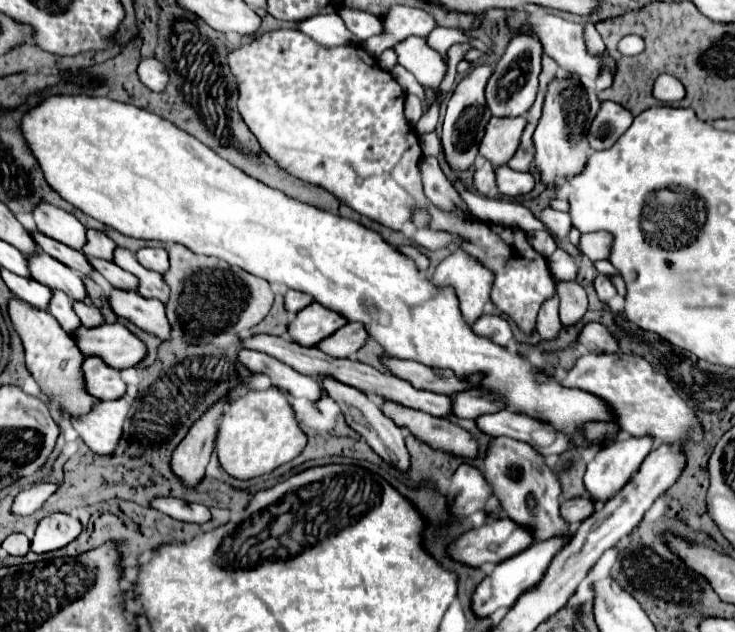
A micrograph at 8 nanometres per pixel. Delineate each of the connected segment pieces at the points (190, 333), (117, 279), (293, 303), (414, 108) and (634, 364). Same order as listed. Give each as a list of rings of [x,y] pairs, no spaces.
[[[173,245],[169,249],[169,271],[163,273],[163,281],[169,287],[169,299],[165,301],[167,319],[169,323],[181,323],[185,339],[193,345],[201,345],[205,333],[237,335],[249,331],[273,305],[273,291],[261,277],[225,265],[225,261],[217,261],[217,257],[195,255],[183,245]]]
[[[89,257],[89,265],[101,273],[113,287],[117,289],[135,289],[137,287],[137,277],[133,277],[131,273],[125,273],[123,269],[117,269],[117,265],[113,265],[111,261],[105,261],[105,259],[95,259],[95,257]]]
[[[289,289],[287,295],[285,295],[285,309],[289,313],[299,313],[301,309],[305,309],[311,303],[313,303],[313,297],[309,297],[307,293],[301,293],[301,291]]]
[[[407,95],[407,101],[405,101],[405,117],[407,117],[407,121],[409,121],[411,125],[415,125],[415,123],[419,121],[421,113],[423,113],[423,103],[421,103],[421,99],[419,99],[417,95]]]
[[[585,353],[577,359],[577,363],[567,371],[567,375],[559,383],[563,387],[583,389],[603,399],[613,411],[617,425],[629,435],[641,437],[641,433],[649,433],[661,443],[679,443],[679,439],[685,435],[691,435],[695,441],[701,441],[697,417],[693,417],[693,413],[689,413],[687,405],[681,401],[681,397],[677,397],[674,383],[666,374],[655,373],[653,367],[641,356]]]

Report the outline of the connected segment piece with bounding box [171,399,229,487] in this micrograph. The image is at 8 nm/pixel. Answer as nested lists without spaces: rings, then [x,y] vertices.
[[[229,399],[217,401],[187,433],[187,437],[177,445],[171,457],[171,471],[185,487],[195,487],[205,477],[205,467],[213,453],[217,427],[215,421],[221,417]]]

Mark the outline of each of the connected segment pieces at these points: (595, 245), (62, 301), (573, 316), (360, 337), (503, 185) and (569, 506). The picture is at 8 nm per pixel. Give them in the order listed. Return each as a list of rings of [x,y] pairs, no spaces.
[[[595,231],[580,237],[578,249],[592,262],[607,260],[613,245],[613,235],[609,231]]]
[[[51,289],[51,293],[53,293],[53,297],[47,307],[47,313],[51,313],[67,333],[71,333],[73,329],[77,329],[81,325],[73,313],[73,307],[71,307],[73,299],[67,297],[65,293],[61,293],[59,289]]]
[[[575,281],[557,283],[557,295],[559,295],[561,325],[565,325],[565,327],[575,325],[587,311],[587,293],[585,293],[585,289]]]
[[[347,323],[337,333],[329,335],[317,347],[333,357],[353,357],[369,339],[367,329],[361,323]]]
[[[497,167],[497,189],[501,195],[507,197],[517,197],[517,195],[525,195],[535,187],[535,177],[525,171],[513,171],[509,167]]]
[[[575,497],[575,499],[561,503],[561,515],[573,527],[577,527],[581,521],[585,521],[593,511],[595,511],[595,501],[589,497]]]

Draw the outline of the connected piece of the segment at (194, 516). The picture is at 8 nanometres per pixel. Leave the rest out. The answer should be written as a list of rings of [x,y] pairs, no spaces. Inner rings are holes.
[[[165,497],[165,499],[155,499],[153,507],[159,509],[161,513],[183,521],[183,523],[207,523],[211,519],[211,513],[205,505],[197,505],[197,503],[185,503],[181,499],[173,499],[173,497]]]

